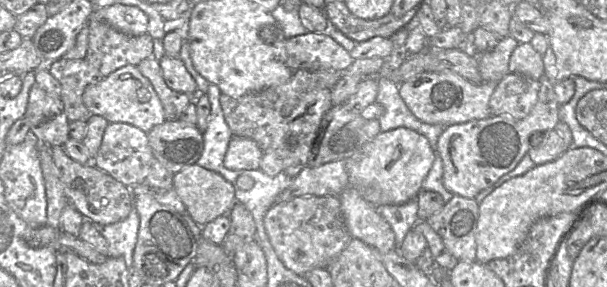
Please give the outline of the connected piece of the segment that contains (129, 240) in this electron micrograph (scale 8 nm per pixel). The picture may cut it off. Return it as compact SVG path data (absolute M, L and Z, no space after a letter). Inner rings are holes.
M133 208L124 220L110 224L94 226L107 240L108 257L122 257L129 269L133 264L133 253L138 238L139 215Z

